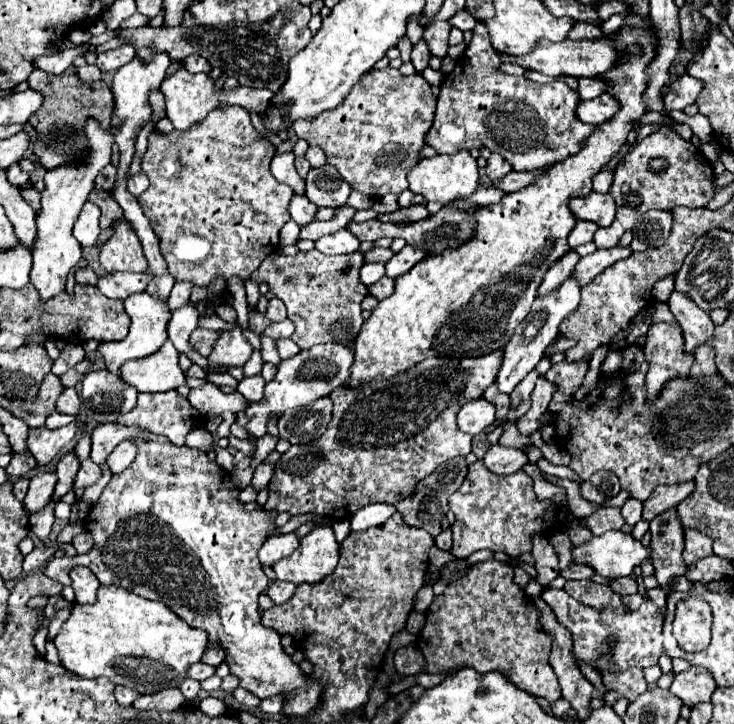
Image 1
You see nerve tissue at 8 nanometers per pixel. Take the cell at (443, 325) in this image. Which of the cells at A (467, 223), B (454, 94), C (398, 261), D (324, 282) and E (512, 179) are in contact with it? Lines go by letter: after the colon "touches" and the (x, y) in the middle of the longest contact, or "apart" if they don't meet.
A: touches (463, 243)
B: touches (577, 151)
C: touches (411, 267)
D: touches (358, 334)
E: touches (529, 183)

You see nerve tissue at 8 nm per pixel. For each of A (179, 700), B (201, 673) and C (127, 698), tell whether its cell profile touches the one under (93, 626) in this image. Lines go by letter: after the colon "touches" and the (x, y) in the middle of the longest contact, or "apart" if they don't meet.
A: touches (159, 691)
B: touches (191, 665)
C: touches (129, 687)

